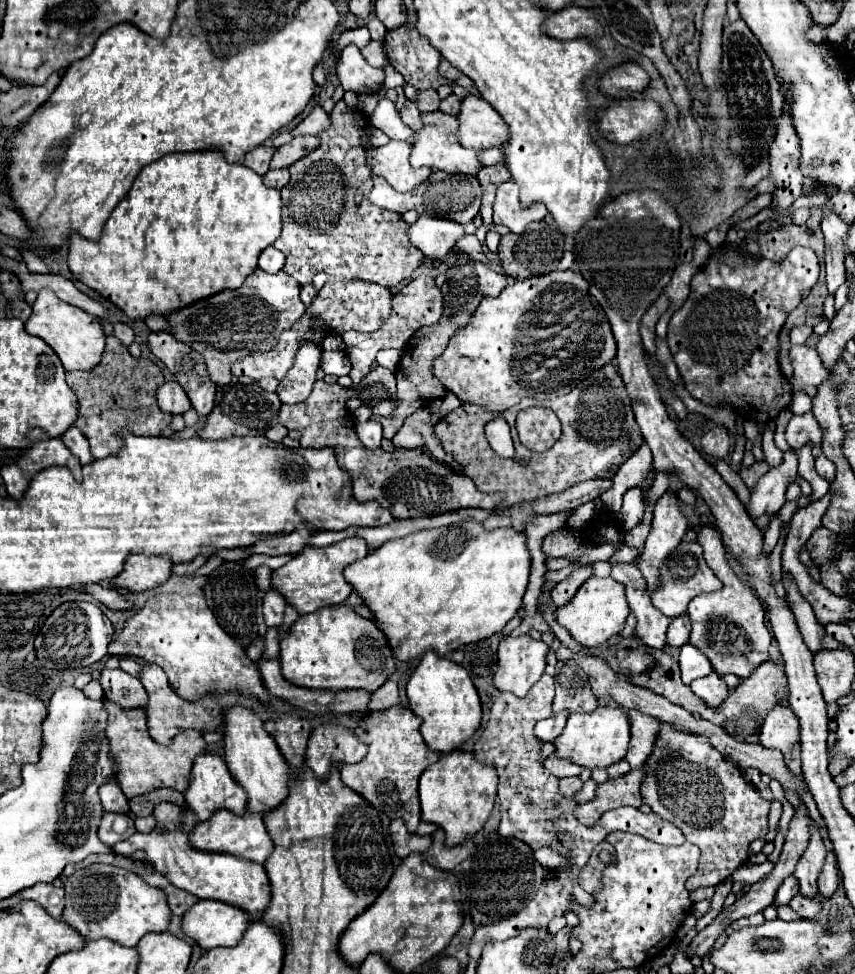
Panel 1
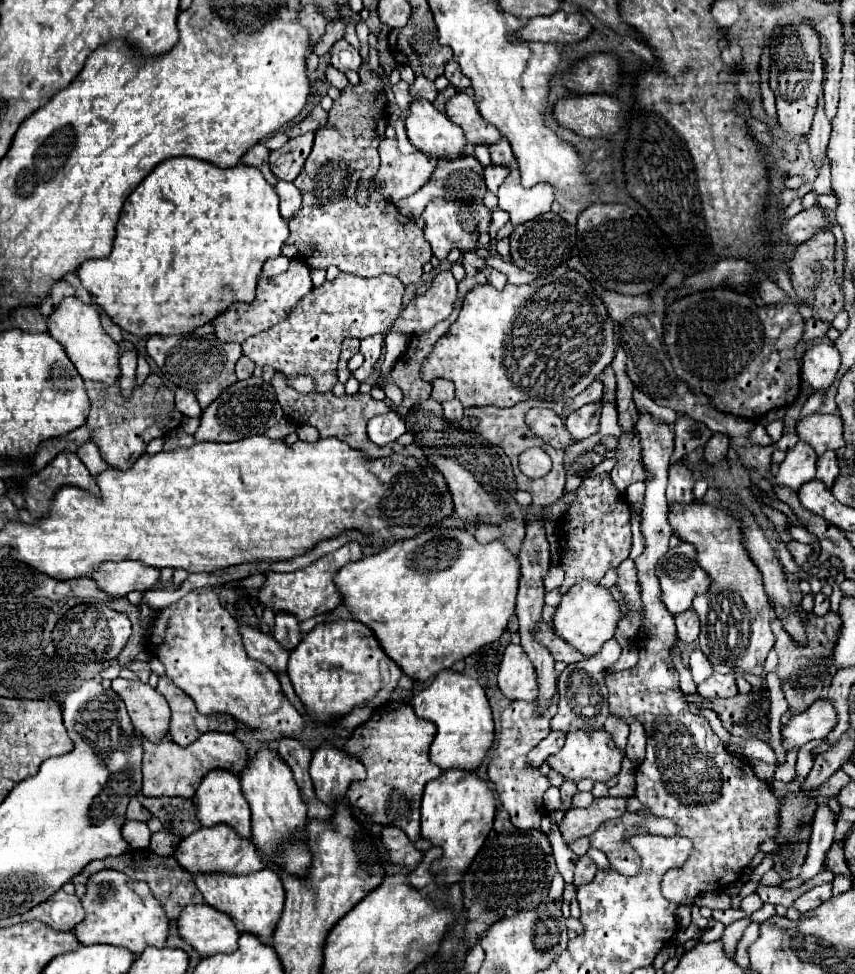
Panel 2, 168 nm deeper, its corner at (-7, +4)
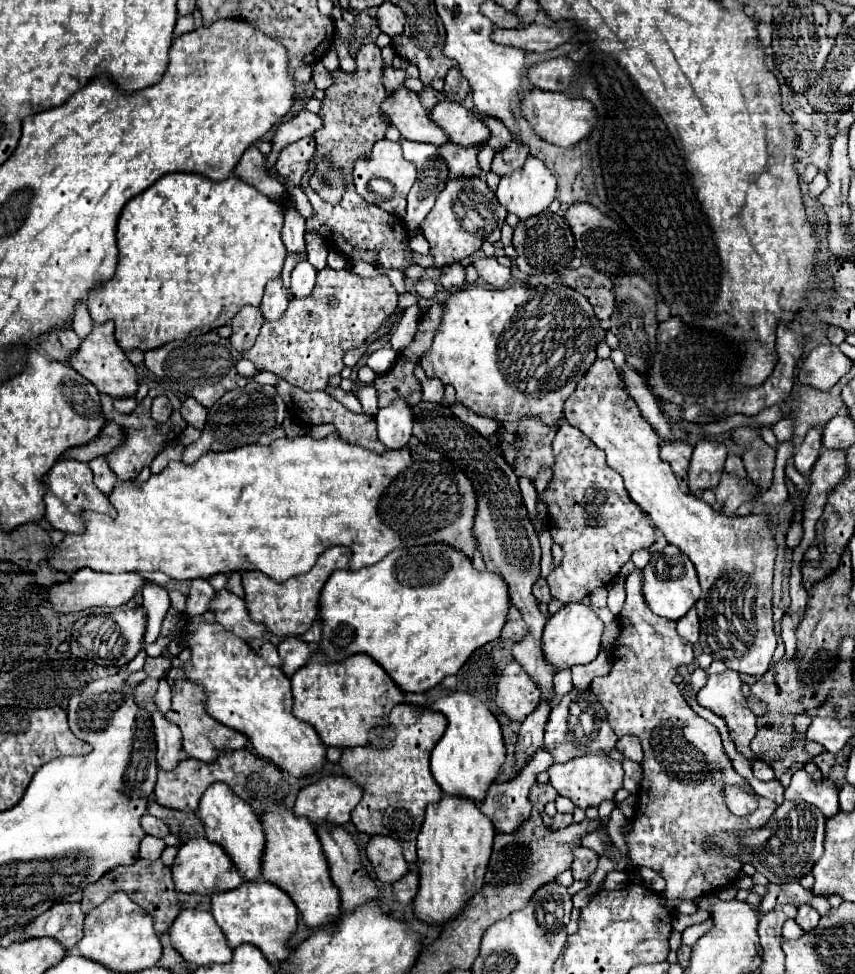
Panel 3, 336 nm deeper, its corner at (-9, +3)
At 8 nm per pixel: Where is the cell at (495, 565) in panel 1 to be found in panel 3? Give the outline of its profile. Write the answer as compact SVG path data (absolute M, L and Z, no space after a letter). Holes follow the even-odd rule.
M448 543L400 547L364 569L334 571L324 585L320 599L324 629L318 649L330 659L344 659L356 651L366 651L406 693L424 693L438 685L446 675L456 675L478 647L500 637L510 609L504 577L494 571L476 571L472 561Z

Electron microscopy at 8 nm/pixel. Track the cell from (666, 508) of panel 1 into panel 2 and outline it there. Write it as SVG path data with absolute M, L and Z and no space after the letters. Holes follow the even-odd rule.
M682 462L670 464L670 470L668 470L668 488L666 488L668 502L678 502L678 504L694 502L692 488L694 488L692 472Z

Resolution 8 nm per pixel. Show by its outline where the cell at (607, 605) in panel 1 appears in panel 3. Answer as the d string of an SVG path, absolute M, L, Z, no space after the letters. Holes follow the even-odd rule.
M582 601L566 603L558 613L548 617L548 623L546 623L544 635L542 635L544 657L556 669L566 669L566 667L574 667L574 665L588 665L600 653L602 633L604 633L604 623L598 619L592 605L582 603Z

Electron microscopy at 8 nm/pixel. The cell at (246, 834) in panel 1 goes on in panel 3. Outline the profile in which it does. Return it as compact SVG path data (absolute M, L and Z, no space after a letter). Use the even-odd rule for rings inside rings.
M206 837L192 839L178 849L178 855L172 865L172 875L178 891L202 893L202 895L212 895L212 891L226 891L238 887L244 881L242 873L236 869L230 855L218 843L212 843Z

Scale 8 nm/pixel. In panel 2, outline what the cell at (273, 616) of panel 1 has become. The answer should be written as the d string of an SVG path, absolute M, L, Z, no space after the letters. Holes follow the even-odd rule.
M278 614L278 616L276 616L274 638L276 638L276 642L278 642L284 650L292 652L292 650L298 646L298 642L302 640L298 620L296 620L292 614Z

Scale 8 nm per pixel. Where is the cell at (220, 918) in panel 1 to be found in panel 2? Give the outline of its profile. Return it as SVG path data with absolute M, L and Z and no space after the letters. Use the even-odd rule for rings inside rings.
M208 904L186 906L178 918L178 934L202 958L230 954L238 948L238 932L234 922Z

